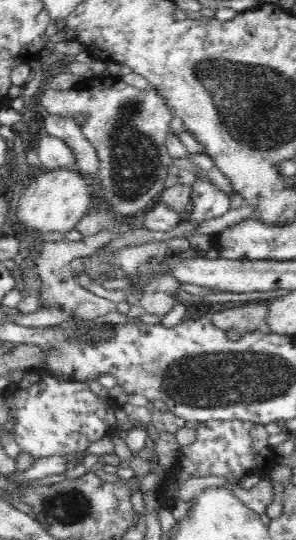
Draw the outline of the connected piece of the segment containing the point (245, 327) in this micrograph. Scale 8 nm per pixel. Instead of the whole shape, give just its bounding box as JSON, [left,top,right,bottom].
[209,304,269,335]

